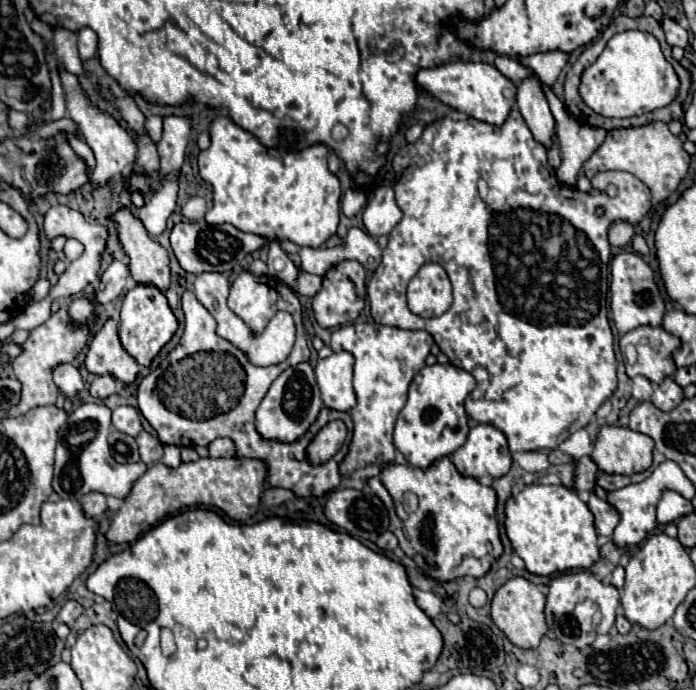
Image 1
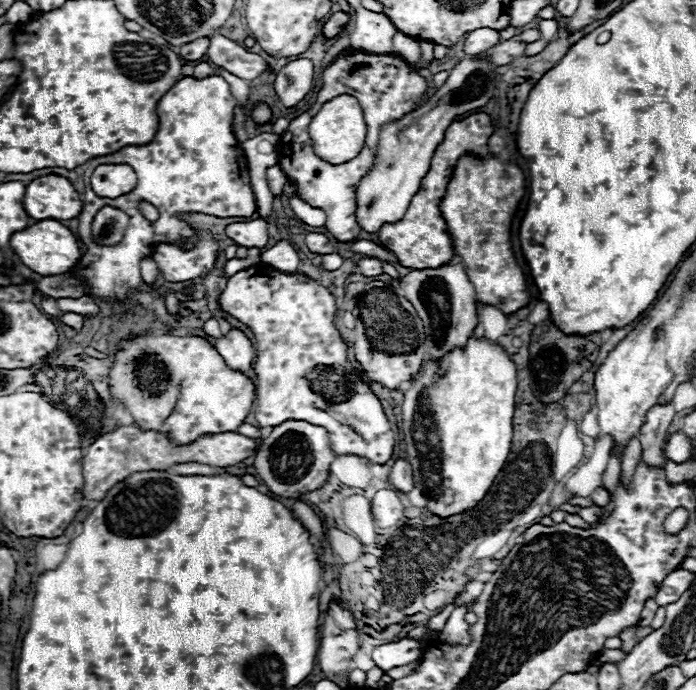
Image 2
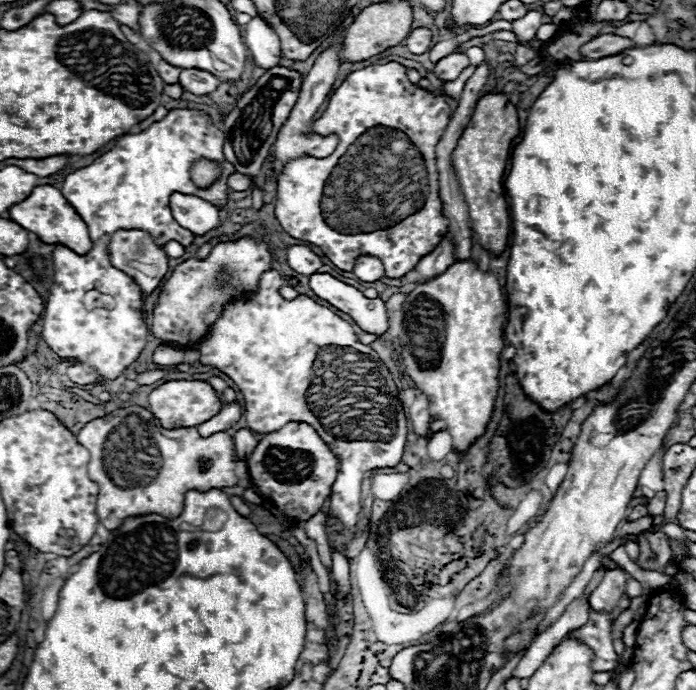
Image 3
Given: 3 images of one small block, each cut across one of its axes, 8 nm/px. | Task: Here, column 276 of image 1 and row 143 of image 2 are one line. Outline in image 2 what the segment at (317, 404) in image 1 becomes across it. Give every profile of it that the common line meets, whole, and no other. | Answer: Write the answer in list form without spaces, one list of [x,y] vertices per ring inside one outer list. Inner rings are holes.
[[[462,60],[450,70],[448,80],[420,108],[408,112],[396,122],[388,122],[380,130],[376,164],[360,180],[356,188],[356,220],[362,230],[378,232],[382,224],[396,222],[404,216],[410,198],[418,192],[420,180],[430,170],[434,150],[444,140],[444,132],[456,116],[484,106],[496,86],[496,70],[486,60]]]

